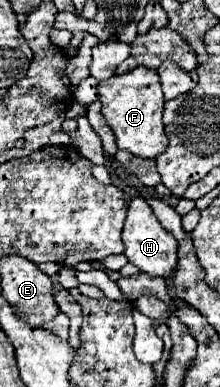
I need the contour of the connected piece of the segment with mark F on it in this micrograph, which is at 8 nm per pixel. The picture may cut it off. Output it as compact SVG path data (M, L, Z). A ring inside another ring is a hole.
M136 67L130 73L114 75L98 85L102 115L106 117L108 125L116 135L118 149L130 151L144 159L154 159L168 147L168 137L162 125L162 109L164 109L164 95L160 89L158 73L146 67Z

